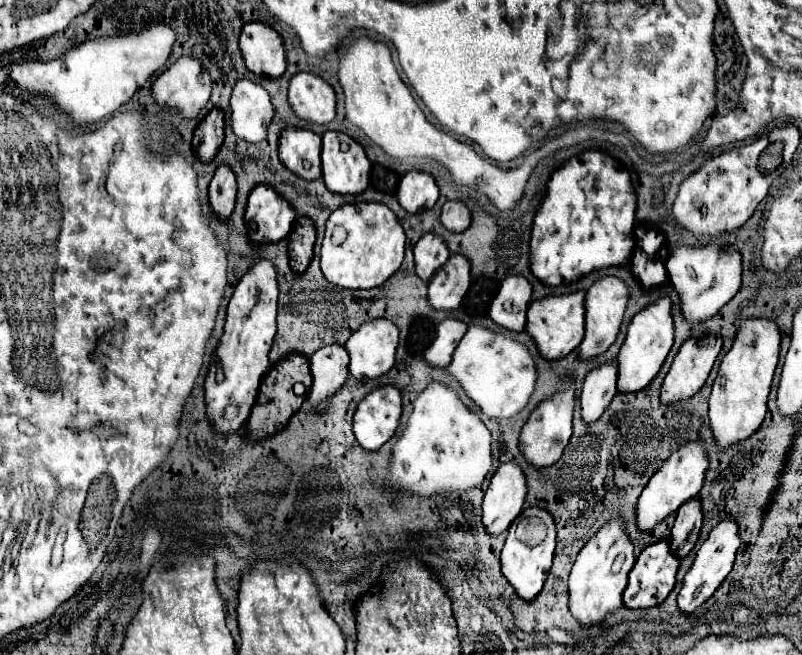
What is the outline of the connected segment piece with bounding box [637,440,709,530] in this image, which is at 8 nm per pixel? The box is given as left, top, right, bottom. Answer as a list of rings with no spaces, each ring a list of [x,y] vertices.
[[[703,440],[687,442],[685,446],[675,450],[669,456],[669,460],[665,460],[663,466],[651,476],[649,484],[645,486],[643,494],[639,496],[639,502],[637,502],[637,526],[641,530],[651,530],[665,516],[677,512],[681,504],[691,500],[693,496],[697,496],[699,490],[703,488],[703,478],[705,478],[707,468],[709,468],[709,458],[707,458]]]

